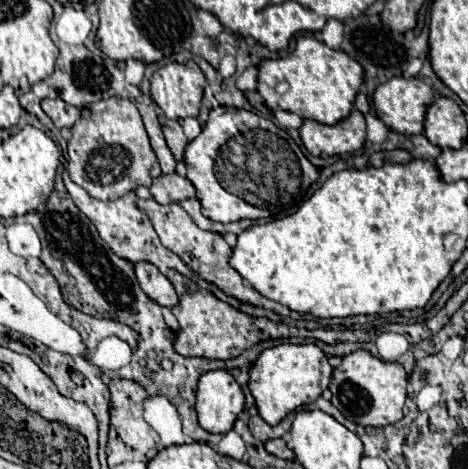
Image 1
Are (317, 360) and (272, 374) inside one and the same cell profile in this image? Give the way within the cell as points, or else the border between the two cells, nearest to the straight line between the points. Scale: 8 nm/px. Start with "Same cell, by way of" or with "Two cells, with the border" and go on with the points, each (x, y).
Same cell, by way of (298, 374)

